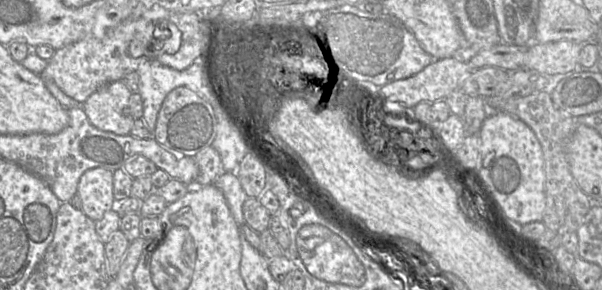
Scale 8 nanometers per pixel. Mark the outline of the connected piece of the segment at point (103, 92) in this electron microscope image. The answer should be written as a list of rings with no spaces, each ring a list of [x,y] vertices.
[[[122,81],[102,86],[83,103],[90,123],[99,130],[128,135],[135,121],[131,112],[132,92]]]

